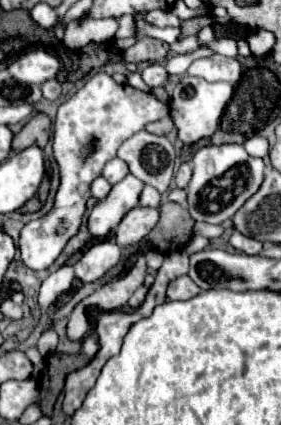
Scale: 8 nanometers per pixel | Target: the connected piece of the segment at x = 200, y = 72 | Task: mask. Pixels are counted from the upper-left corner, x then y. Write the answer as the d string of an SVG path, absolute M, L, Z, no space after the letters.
M211 54L207 58L199 58L191 62L187 68L189 76L199 76L207 82L217 82L225 80L231 84L237 84L241 78L241 64L235 58L227 58L221 54Z

